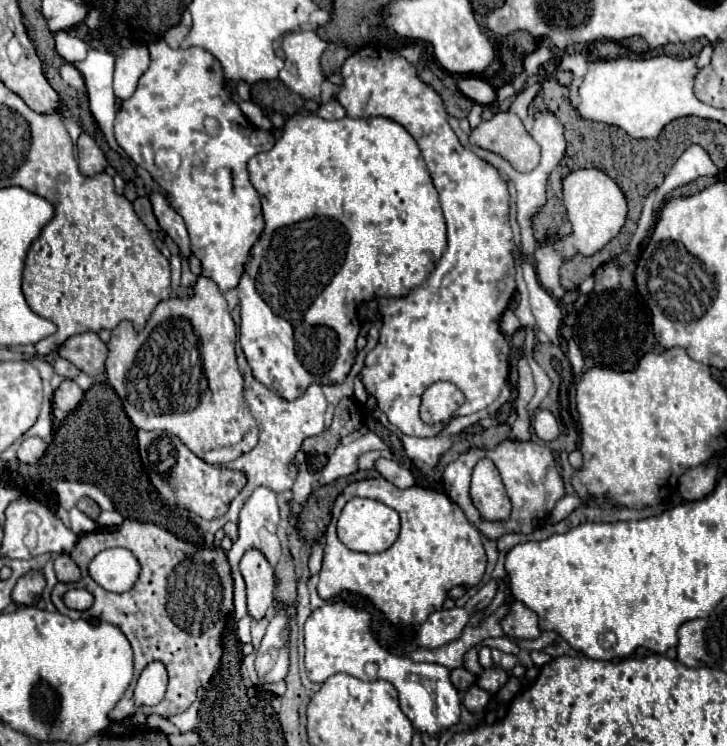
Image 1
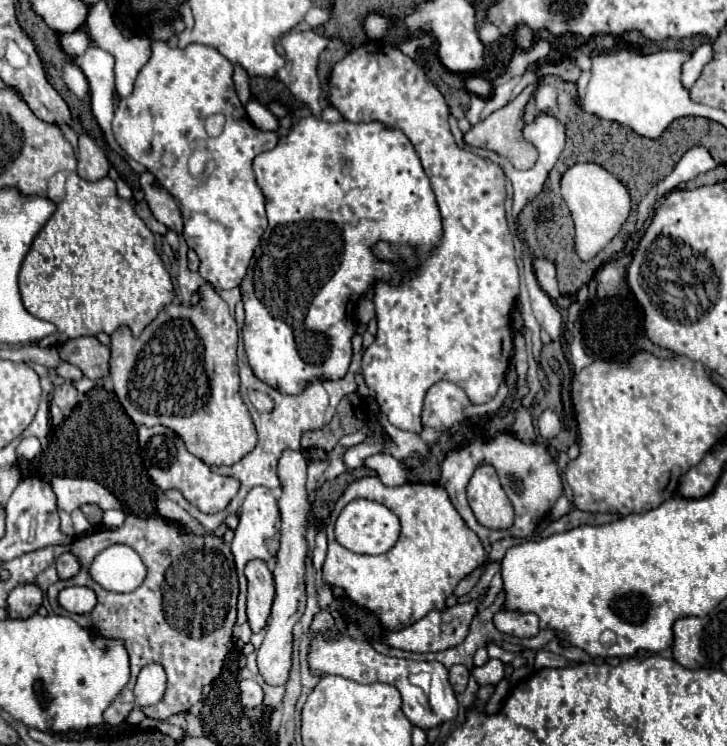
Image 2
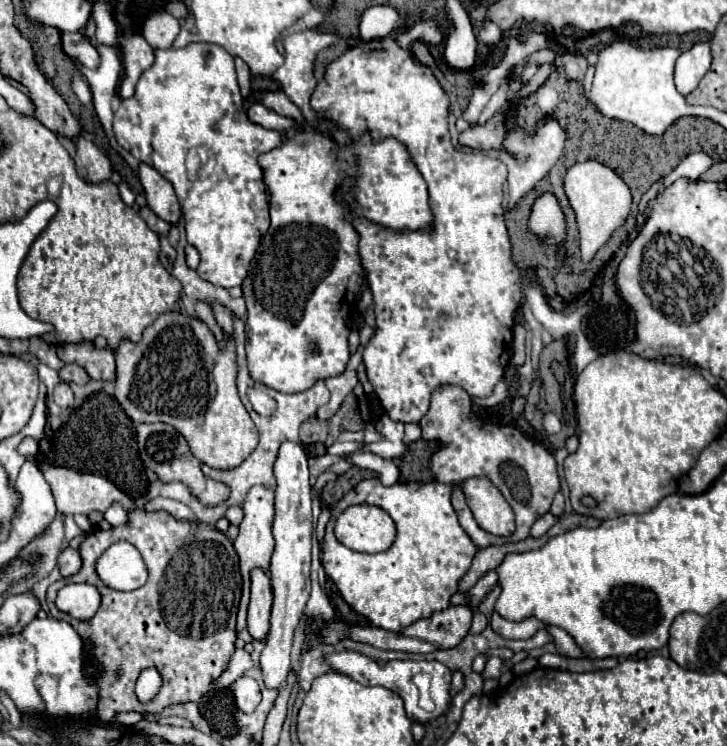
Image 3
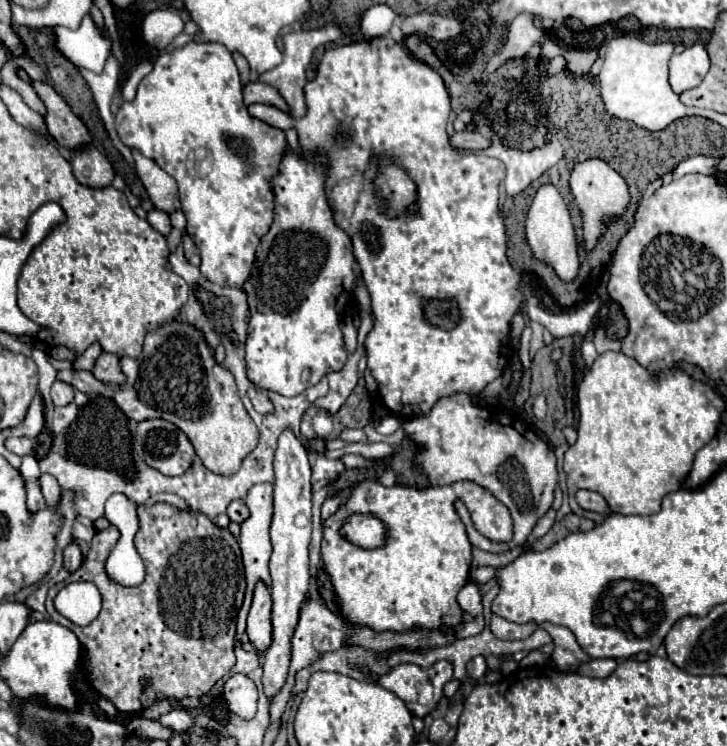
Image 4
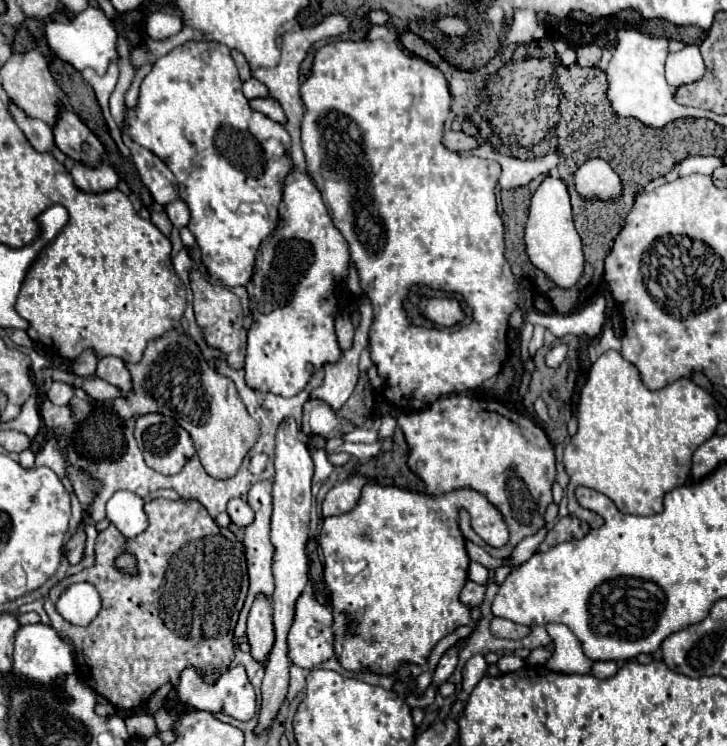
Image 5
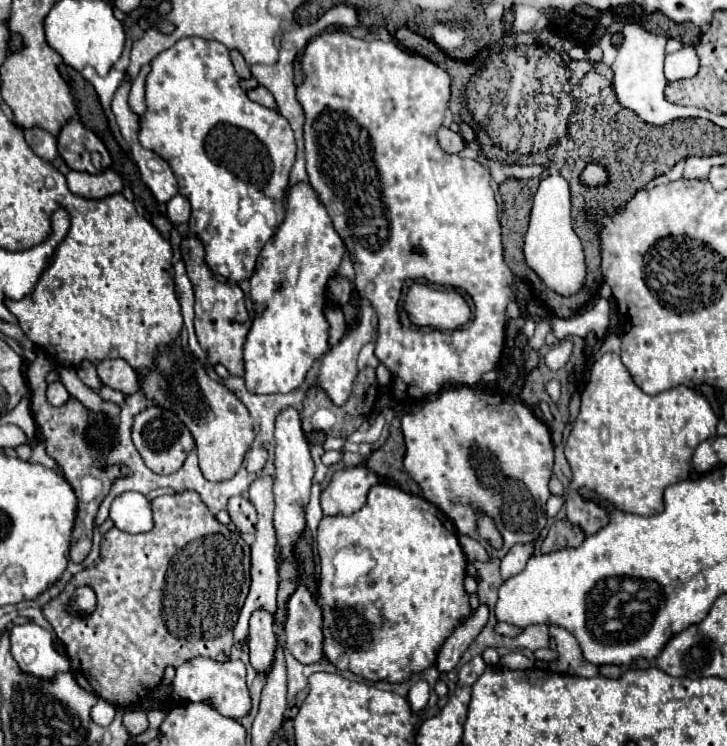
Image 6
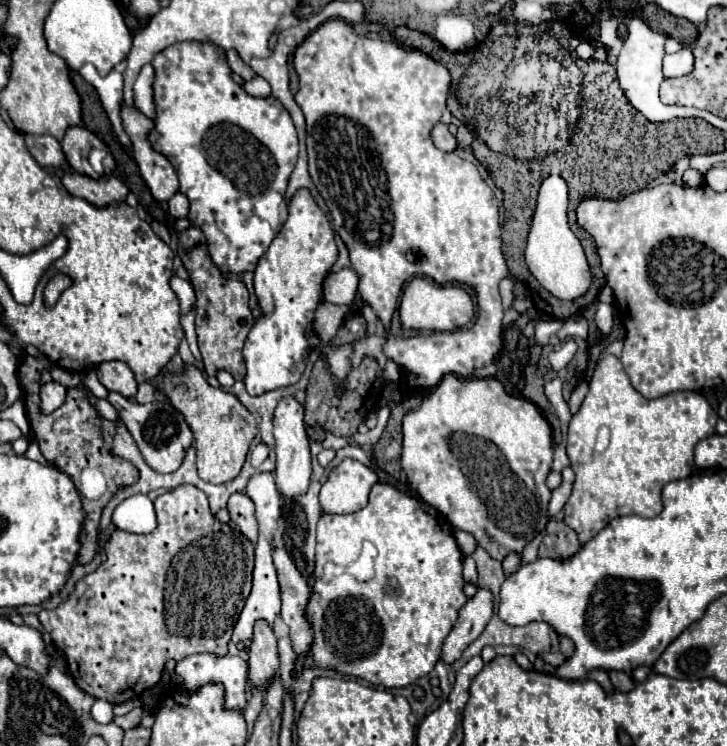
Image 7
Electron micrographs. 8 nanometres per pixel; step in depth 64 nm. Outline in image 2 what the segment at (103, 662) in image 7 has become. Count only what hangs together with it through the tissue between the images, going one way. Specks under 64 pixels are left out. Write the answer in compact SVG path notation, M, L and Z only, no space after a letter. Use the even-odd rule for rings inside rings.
M134 514L126 516L126 522L120 528L104 528L104 530L94 530L88 532L80 538L76 538L76 542L70 548L78 560L80 560L80 572L74 578L68 580L58 580L56 584L52 584L48 588L48 602L54 610L54 614L58 614L58 592L62 588L66 588L68 584L76 584L76 586L88 586L96 592L98 596L98 604L90 614L84 616L72 616L72 620L76 620L82 628L96 628L100 632L100 636L104 636L106 640L122 640L126 646L126 652L130 656L130 680L128 684L120 690L120 694L116 696L116 700L104 710L104 724L108 726L118 726L124 722L126 714L130 710L136 708L136 700L134 700L134 680L138 676L138 672L146 666L146 664L154 664L158 662L168 676L168 684L166 684L166 692L164 698L148 708L140 708L146 716L150 718L158 718L158 720L166 720L172 714L184 712L188 708L192 708L200 698L202 698L202 688L206 684L210 684L212 680L216 680L222 672L224 660L230 654L230 650L234 648L234 638L232 638L232 628L236 624L236 600L238 600L238 576L236 576L236 566L232 560L232 552L230 546L224 542L224 538L214 536L214 534L194 534L194 532L186 532L162 518L140 518ZM112 544L128 544L132 546L142 562L146 564L146 580L140 588L136 588L134 592L128 594L116 594L116 592L108 592L102 586L98 586L98 582L94 582L94 578L90 576L90 564L92 560L108 546Z

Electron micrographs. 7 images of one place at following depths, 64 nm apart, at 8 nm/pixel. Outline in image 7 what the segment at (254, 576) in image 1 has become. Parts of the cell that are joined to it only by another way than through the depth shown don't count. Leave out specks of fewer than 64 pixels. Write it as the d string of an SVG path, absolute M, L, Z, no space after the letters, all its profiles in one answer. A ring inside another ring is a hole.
M258 622L254 628L248 664L250 664L248 678L252 688L260 690L268 688L268 684L272 684L272 676L276 676L280 668L280 658L278 658L276 636L266 622Z

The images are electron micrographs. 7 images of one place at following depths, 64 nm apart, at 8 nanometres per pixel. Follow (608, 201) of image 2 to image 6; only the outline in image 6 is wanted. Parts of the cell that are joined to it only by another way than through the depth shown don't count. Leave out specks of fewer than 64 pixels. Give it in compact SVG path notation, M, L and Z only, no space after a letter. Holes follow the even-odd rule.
M588 164L580 178L582 178L582 184L586 184L586 186L598 186L598 184L606 184L608 174L606 174L606 170L602 166Z

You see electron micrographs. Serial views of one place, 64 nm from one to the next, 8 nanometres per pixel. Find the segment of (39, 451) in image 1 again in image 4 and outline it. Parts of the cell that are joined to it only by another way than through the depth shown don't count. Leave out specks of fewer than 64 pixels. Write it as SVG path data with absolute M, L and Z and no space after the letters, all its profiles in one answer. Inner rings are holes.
M8 438L6 442L6 448L18 456L24 456L24 454L30 454L32 452L32 442L28 438Z

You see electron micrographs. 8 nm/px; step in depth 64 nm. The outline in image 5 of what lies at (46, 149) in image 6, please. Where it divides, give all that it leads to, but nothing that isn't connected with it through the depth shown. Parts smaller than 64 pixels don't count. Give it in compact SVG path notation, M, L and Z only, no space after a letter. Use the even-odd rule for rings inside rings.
M10 104L10 114L16 120L16 124L20 126L20 130L24 132L24 136L28 138L28 142L32 144L32 148L36 148L38 152L52 152L54 150L54 134L48 124L44 124L42 120L36 120L36 118L28 118L14 104Z

